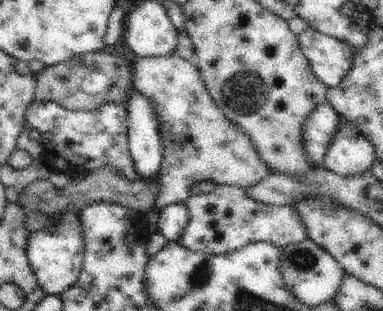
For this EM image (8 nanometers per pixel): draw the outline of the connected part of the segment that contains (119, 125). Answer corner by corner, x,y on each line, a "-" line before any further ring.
33,101
25,113
31,129
40,133
40,158
52,171
76,174
112,165
130,181
140,180
130,157
127,137
128,111
125,105
106,103
94,111
69,110
54,101

